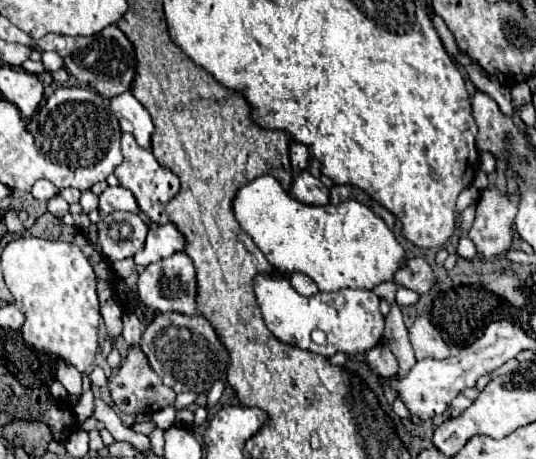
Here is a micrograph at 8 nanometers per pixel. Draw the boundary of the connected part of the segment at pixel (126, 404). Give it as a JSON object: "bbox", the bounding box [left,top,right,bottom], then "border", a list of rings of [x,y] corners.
{"bbox":[108,346,176,414],"border":[[[140,346],[130,348],[126,360],[122,362],[122,366],[110,376],[108,380],[108,388],[112,392],[112,400],[114,404],[124,412],[124,414],[152,414],[156,410],[162,410],[166,406],[172,406],[176,400],[176,392],[170,390],[168,386],[162,384],[162,380],[158,378],[158,374],[148,366],[146,356],[142,354]]]}

